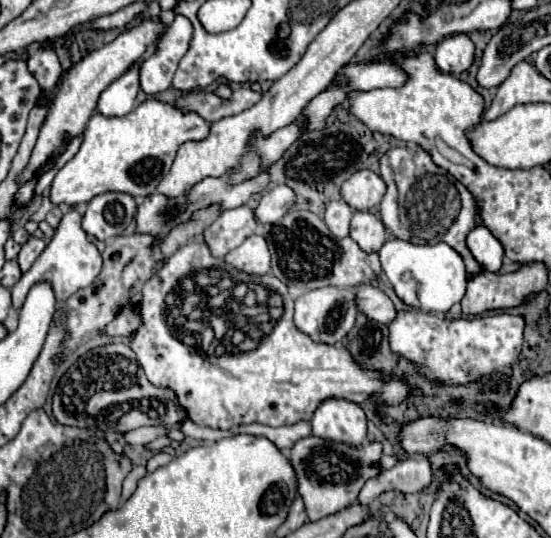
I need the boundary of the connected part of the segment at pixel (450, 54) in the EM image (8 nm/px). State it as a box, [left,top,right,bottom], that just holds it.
[434,35,474,75]

